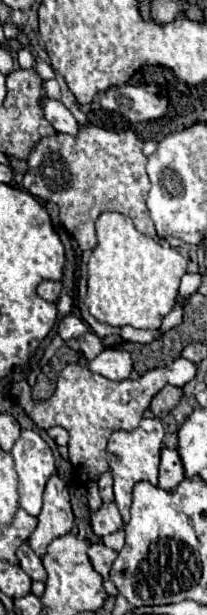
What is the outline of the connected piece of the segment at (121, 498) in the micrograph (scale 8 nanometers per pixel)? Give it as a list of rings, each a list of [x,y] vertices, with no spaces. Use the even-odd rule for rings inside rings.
[[[144,418],[140,426],[134,432],[118,430],[108,440],[108,464],[110,472],[114,476],[114,494],[116,494],[116,506],[122,514],[123,522],[130,520],[130,506],[132,504],[132,488],[136,482],[150,482],[158,484],[158,466],[160,466],[160,450],[164,440],[164,428],[158,418]]]

